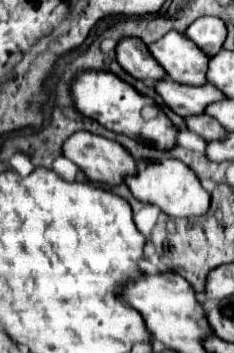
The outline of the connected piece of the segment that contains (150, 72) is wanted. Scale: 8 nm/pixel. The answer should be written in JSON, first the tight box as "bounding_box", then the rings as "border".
{"bounding_box":[117,39,165,81],"border":[[[123,39],[117,47],[117,61],[135,79],[159,81],[165,79],[163,67],[153,59],[141,39]]]}

